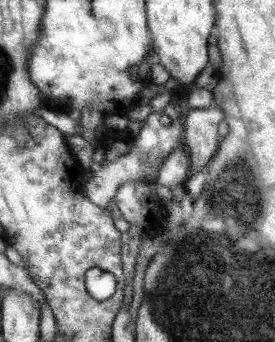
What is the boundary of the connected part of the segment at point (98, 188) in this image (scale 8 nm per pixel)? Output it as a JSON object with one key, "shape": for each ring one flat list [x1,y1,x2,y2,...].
{"shape":[[169,103,162,111,153,112,150,117,147,117,140,132,135,136,130,151,119,156,119,158,115,158,113,162,101,165,99,171,93,172,93,176,87,182,83,182,85,197,101,209,107,209,109,202,114,200,118,187,121,187,125,181,141,179,147,175,158,177,157,169,160,169,177,143,182,142,183,135,183,115,173,105]]}

